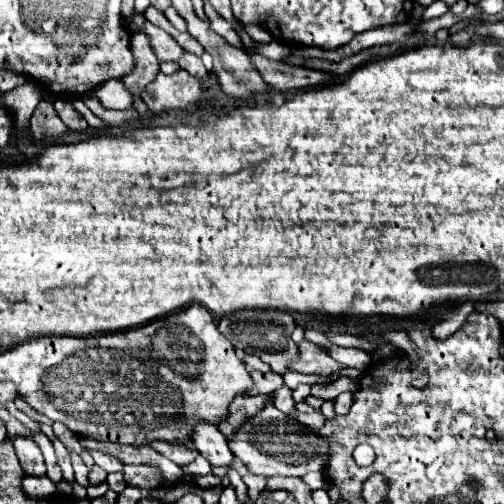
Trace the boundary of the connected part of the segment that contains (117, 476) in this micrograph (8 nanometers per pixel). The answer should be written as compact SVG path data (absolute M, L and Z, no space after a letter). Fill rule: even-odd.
M110 473L108 479L106 479L108 487L116 493L122 493L122 489L126 487L126 479L124 479L124 473Z

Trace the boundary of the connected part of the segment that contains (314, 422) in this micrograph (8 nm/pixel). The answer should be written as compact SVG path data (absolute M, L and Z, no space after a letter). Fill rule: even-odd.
M294 411L292 417L298 419L298 421L300 421L306 429L310 429L310 431L318 429L318 425L322 425L322 423L326 421L326 419L320 415L320 411L312 411L312 413L300 413L300 411Z

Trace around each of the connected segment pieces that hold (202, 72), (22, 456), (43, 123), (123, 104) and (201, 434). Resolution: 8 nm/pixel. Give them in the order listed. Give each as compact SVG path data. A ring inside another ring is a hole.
M184 53L184 55L178 59L178 65L180 65L180 69L188 71L190 75L194 75L194 77L198 77L198 79L202 79L202 77L208 75L208 71L206 71L204 65L202 65L202 59L196 57L196 55L192 55L192 53Z
M16 437L14 439L14 447L16 447L16 455L18 455L18 459L24 465L24 471L28 475L34 475L34 477L46 475L44 455L42 455L42 451L36 445L34 439L30 439L30 437Z
M42 99L30 117L30 129L32 129L33 138L36 141L42 141L44 137L62 135L66 131L66 125L56 115L53 103Z
M110 79L98 87L98 99L106 109L128 109L132 107L132 95L120 79Z
M200 421L194 427L192 443L198 449L198 453L202 457L206 457L210 461L210 465L214 465L214 467L218 467L218 465L230 465L232 459L234 459L232 451L228 449L226 437L212 423Z

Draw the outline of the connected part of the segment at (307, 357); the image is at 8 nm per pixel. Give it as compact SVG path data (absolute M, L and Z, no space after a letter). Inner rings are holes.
M303 340L298 345L298 351L300 351L300 359L290 363L290 369L294 369L294 371L300 371L300 373L320 371L322 374L328 374L345 368L344 365L336 363L324 349L320 349L314 343L308 343L307 340Z

